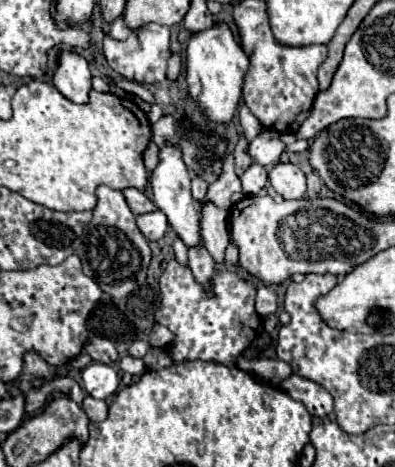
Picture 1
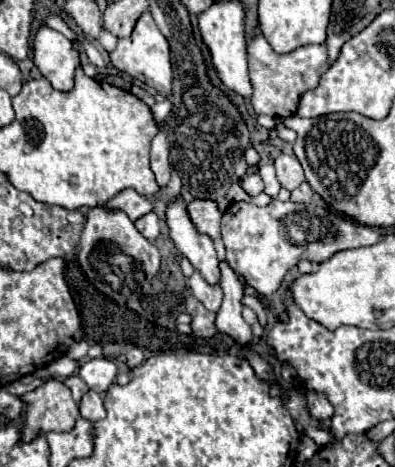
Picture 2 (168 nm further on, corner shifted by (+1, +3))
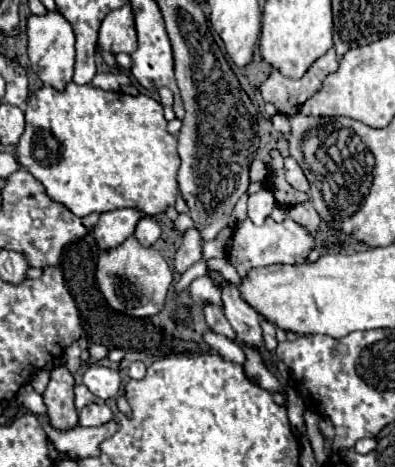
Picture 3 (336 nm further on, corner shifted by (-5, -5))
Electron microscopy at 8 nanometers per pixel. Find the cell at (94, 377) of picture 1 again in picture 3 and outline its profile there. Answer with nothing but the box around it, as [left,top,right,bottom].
[83,366,121,400]

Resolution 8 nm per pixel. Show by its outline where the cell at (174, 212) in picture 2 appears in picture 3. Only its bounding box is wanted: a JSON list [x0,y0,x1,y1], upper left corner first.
[207,270,263,348]

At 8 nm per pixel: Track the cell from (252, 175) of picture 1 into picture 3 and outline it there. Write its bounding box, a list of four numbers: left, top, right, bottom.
[249,190,275,224]

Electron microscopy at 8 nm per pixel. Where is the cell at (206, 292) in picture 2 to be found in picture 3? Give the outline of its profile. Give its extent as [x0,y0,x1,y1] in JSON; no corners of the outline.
[203,302,235,340]

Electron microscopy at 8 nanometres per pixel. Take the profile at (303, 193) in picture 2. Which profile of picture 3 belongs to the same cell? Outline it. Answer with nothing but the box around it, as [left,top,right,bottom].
[287,200,321,234]

